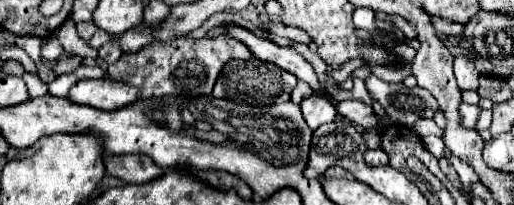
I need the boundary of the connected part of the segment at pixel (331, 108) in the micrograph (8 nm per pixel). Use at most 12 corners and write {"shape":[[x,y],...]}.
{"shape":[[327,95],[303,99],[301,111],[313,131],[331,123],[337,109]]}

